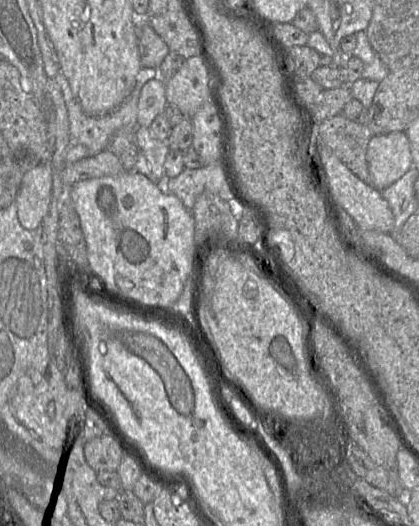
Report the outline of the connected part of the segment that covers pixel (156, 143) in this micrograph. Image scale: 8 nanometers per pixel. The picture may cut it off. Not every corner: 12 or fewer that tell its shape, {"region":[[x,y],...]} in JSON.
{"region":[[137,126],[135,144],[147,158],[157,186],[168,188],[164,163],[168,141],[151,135],[150,128]]}

